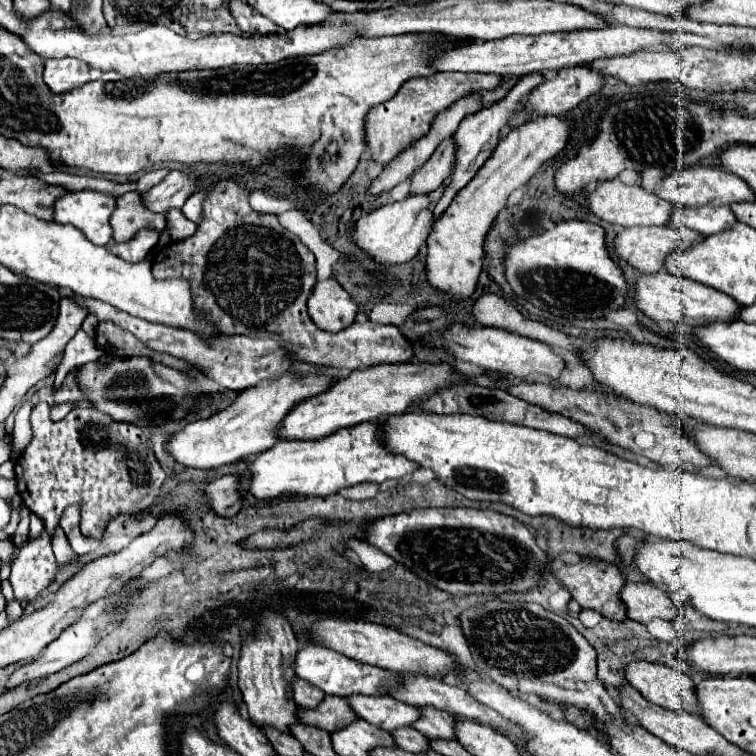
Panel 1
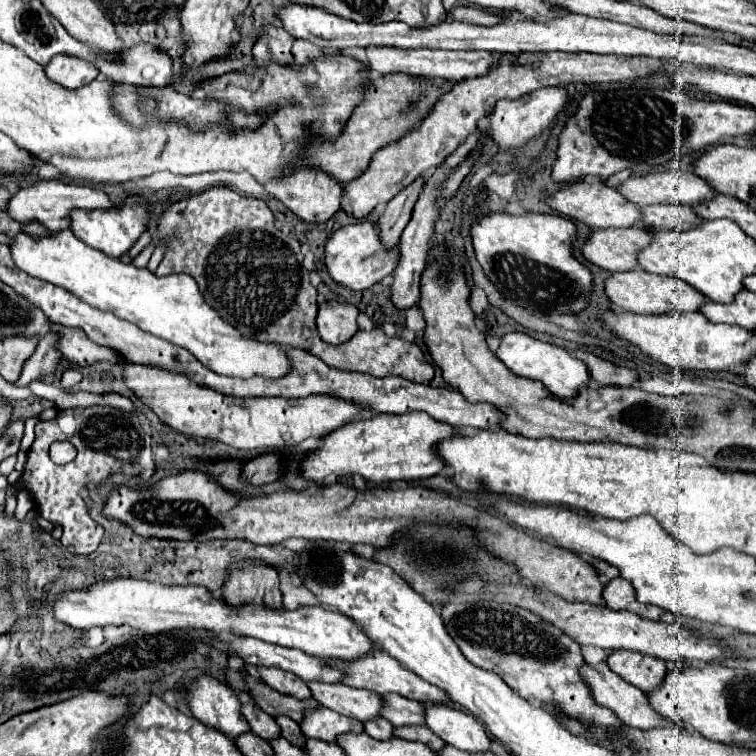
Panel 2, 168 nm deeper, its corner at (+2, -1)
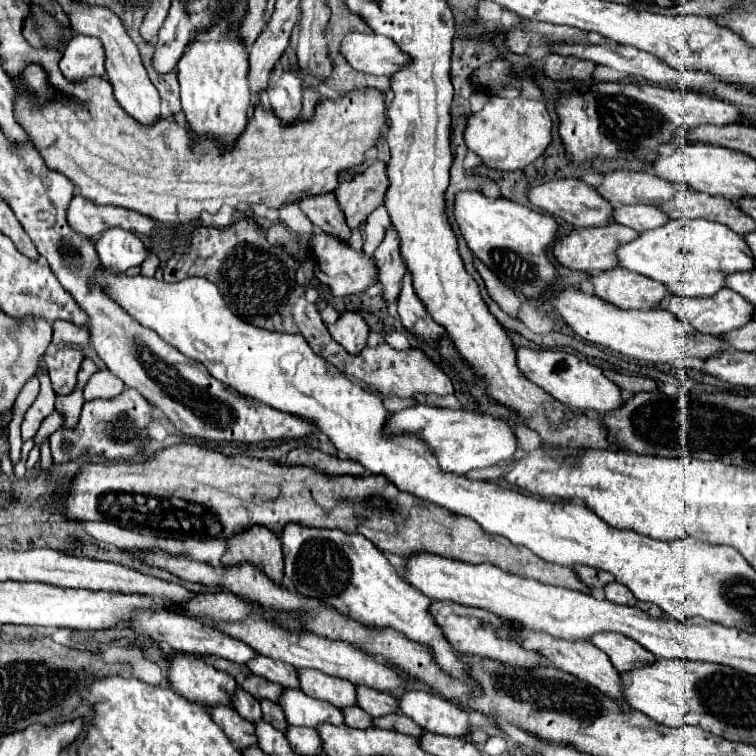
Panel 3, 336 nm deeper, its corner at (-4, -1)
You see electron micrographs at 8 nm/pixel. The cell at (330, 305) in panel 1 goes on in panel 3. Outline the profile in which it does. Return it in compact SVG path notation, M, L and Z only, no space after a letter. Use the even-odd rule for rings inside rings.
M344 312L334 324L328 326L330 336L342 344L348 354L360 354L366 348L368 326L356 312Z

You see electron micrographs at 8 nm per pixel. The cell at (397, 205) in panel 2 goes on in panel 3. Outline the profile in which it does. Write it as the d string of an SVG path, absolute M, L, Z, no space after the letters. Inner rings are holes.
M392 226L386 230L382 244L376 248L374 262L378 270L378 284L382 284L382 298L386 304L392 304L398 300L400 280L406 274L406 266L400 258L400 242Z

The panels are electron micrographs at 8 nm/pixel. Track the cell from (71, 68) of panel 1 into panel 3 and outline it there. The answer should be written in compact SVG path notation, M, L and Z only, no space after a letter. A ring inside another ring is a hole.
M76 34L64 48L60 70L68 80L104 76L104 46L98 38Z

